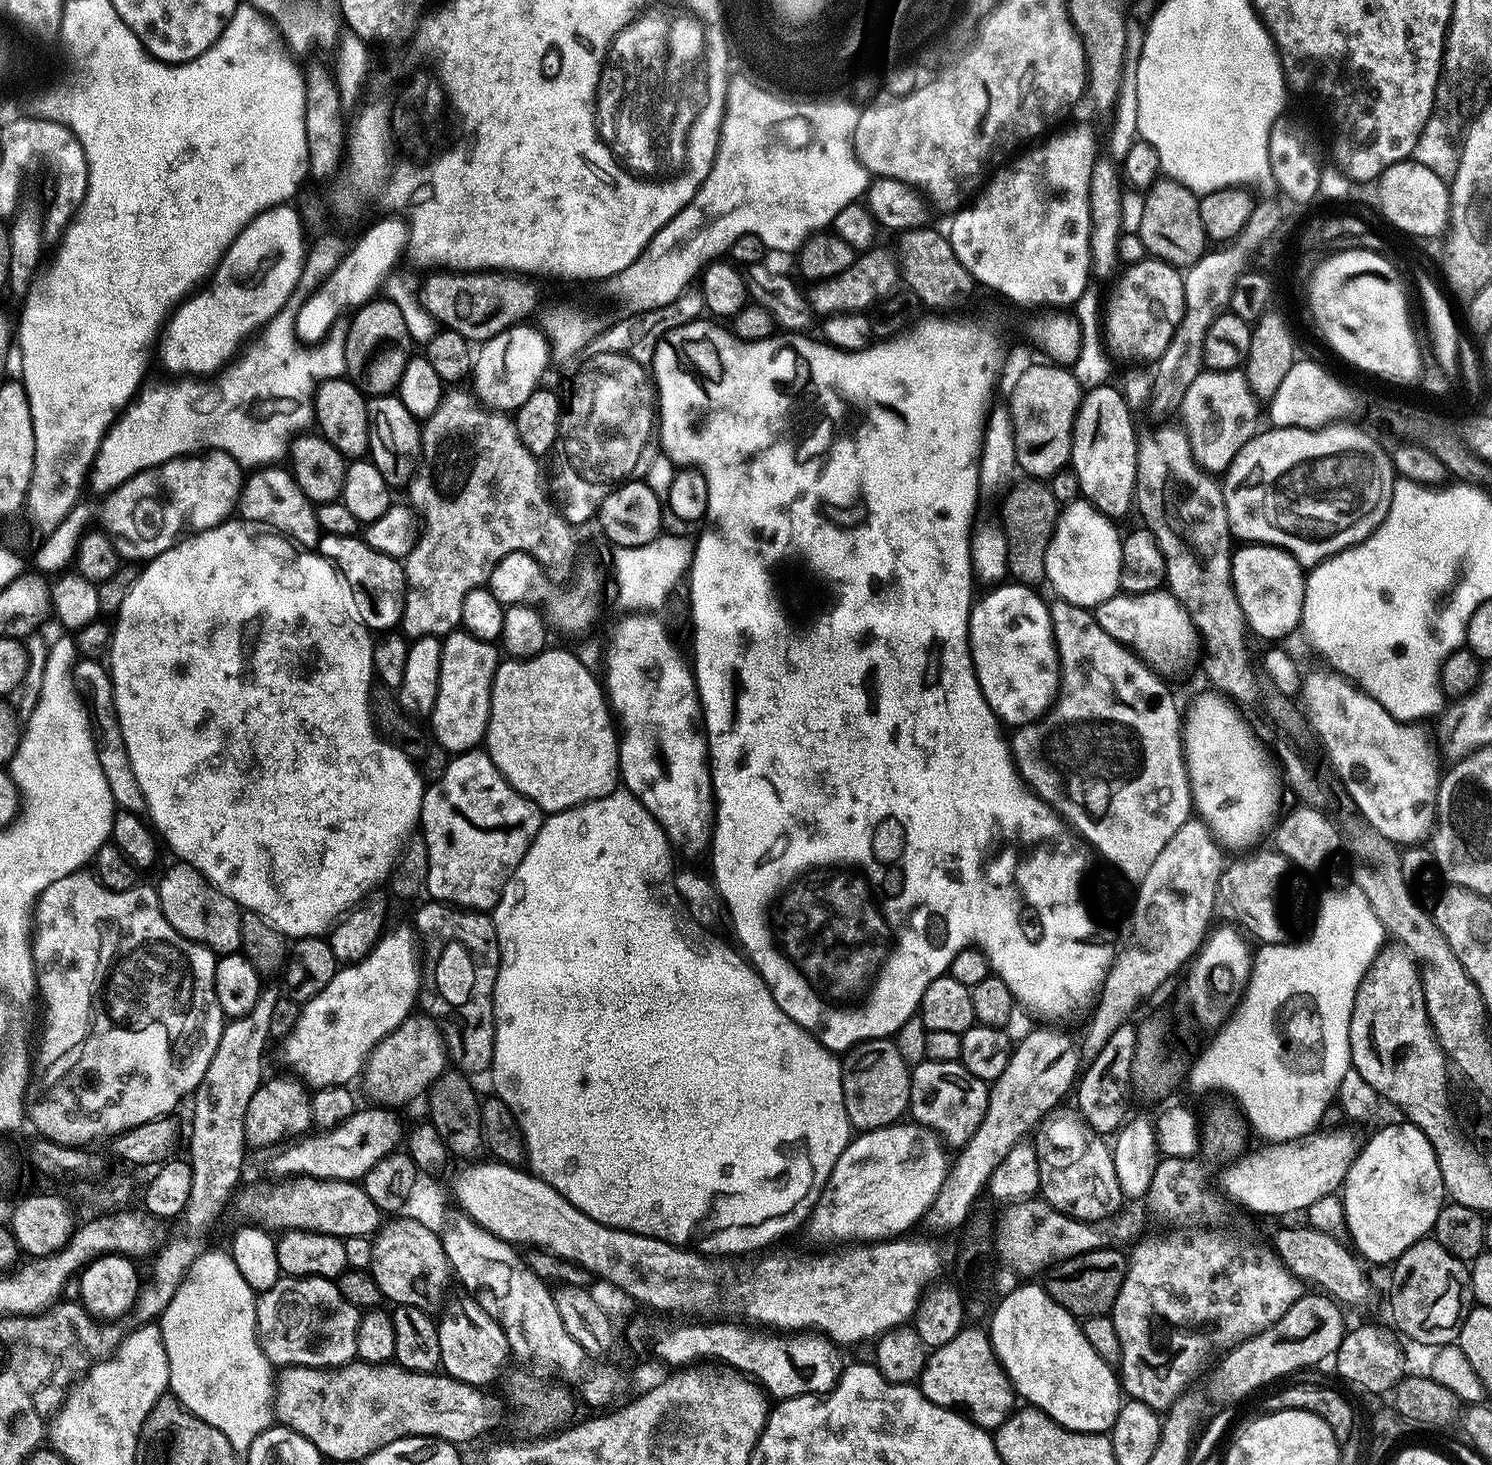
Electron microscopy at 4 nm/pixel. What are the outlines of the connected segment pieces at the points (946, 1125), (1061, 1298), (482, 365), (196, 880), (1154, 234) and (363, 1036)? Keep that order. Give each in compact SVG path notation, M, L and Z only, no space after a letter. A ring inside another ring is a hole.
M925 1058L922 1063L911 1069L912 1085L910 1086L910 1116L923 1128L936 1133L945 1145L959 1150L978 1130L988 1105L989 1085L975 1077L960 1062L938 1062Z
M1105 1246L1090 1250L1086 1254L1078 1254L1061 1264L1053 1264L1047 1269L1042 1286L1050 1294L1050 1298L1054 1298L1054 1302L1058 1302L1058 1306L1062 1306L1071 1316L1083 1318L1111 1313L1118 1298L1118 1290L1128 1272L1125 1253L1120 1252L1123 1251Z
M521 322L502 330L494 338L483 341L474 356L471 387L474 395L485 409L515 413L516 409L541 387L544 371L550 365L550 349L544 334L531 323ZM476 387L476 388L475 388Z
M176 862L173 868L166 869L156 893L166 922L170 922L178 934L217 954L241 951L240 905L235 904L222 890L215 888L193 864Z
M1161 178L1143 193L1142 224L1139 235L1144 243L1144 251L1149 257L1164 260L1173 268L1188 269L1204 256L1210 241L1202 226L1202 214L1197 193L1176 180Z
M411 927L408 928L389 931L381 936L375 950L365 960L341 967L334 978L330 978L330 986L326 986L314 998L303 1001L298 1022L290 1034L283 1037L282 1044L284 1060L292 1067L291 1075L303 1081L309 1089L344 1086L352 1082L348 1080L355 1076L357 1079L363 1073L364 1062L374 1046L389 1036L406 1017L413 1015L416 996L418 1000L422 992L422 972L418 967L417 949L416 952L412 949L414 932Z

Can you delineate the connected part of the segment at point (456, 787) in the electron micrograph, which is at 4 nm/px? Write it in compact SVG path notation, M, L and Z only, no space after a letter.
M473 750L453 755L442 778L425 787L420 807L418 828L424 831L422 839L428 851L426 892L432 895L429 897L461 910L491 913L504 892L504 883L522 862L544 822L540 807L509 786L487 751Z

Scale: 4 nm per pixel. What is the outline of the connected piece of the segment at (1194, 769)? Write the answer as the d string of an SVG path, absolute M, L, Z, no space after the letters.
M1207 690L1201 696L1196 696L1192 700L1192 705L1189 706L1188 712L1183 713L1182 716L1182 739L1184 742L1184 764L1188 767L1188 785L1192 791L1192 806L1195 815L1199 817L1209 829L1212 835L1225 849L1229 848L1244 848L1240 850L1252 850L1257 847L1260 843L1259 840L1263 838L1264 835L1271 833L1273 831L1274 825L1277 823L1278 817L1281 815L1280 812L1280 795L1286 792L1285 785L1282 783L1282 772L1272 761L1272 756L1270 753L1264 749L1264 744L1262 741L1256 737L1256 732L1254 729L1248 725L1248 720L1239 712L1237 705L1233 703L1227 695L1221 694L1216 690Z

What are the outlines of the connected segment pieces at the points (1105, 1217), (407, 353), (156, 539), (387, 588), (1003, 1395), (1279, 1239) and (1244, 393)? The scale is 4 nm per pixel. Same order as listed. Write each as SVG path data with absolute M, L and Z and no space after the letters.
M1057 1107L1045 1116L1034 1132L1040 1175L1039 1195L1064 1216L1089 1222L1107 1222L1126 1204L1118 1186L1118 1173L1114 1171L1109 1141L1095 1132L1075 1107L1064 1107Z
M373 298L355 309L353 316L356 317L346 324L344 343L344 370L347 379L369 398L395 393L400 386L402 370L406 370L406 362L414 355L414 341L406 326L406 318L402 318L402 310L398 310L398 306L394 306L394 302L387 298Z
M212 450L207 454L189 454L179 456L176 460L167 460L164 464L134 474L126 482L122 482L122 486L118 486L103 497L104 505L100 508L100 520L104 523L101 524L103 531L112 537L116 553L125 561L155 561L176 543L183 524L188 530L199 530L225 523L231 517L228 515L237 511L245 479L241 464L223 450Z
M321 535L318 551L340 569L346 582L350 582L350 590L354 590L354 603L358 606L358 614L362 614L362 622L366 622L368 629L373 633L383 634L395 629L403 621L406 585L404 565L399 559L379 553L359 535Z
M965 1326L946 1346L931 1349L928 1361L918 1381L920 1392L930 1402L951 1408L985 1430L995 1430L1005 1424L1018 1404L1016 1389L1004 1373L1000 1359L992 1348L992 1337L980 1328Z
M1286 1228L1277 1234L1274 1250L1280 1260L1302 1282L1307 1282L1309 1285L1311 1285L1310 1283L1320 1284L1319 1291L1331 1296L1333 1300L1341 1305L1356 1304L1359 1300L1367 1298L1368 1280L1358 1264L1359 1259L1357 1255L1346 1244L1344 1246L1340 1241L1335 1240L1330 1233L1323 1232L1320 1228Z
M1235 368L1225 372L1202 370L1198 378L1190 382L1190 390L1186 390L1186 398L1182 398L1178 416L1184 419L1182 430L1188 435L1196 465L1209 474L1223 474L1230 462L1234 462L1238 450L1256 435L1256 419L1262 416L1262 408L1243 371Z

